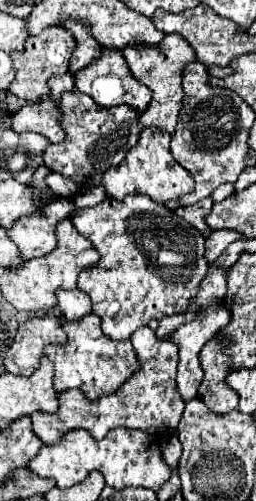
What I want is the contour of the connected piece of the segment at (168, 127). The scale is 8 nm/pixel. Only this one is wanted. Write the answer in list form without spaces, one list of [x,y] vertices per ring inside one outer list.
[[[165,35],[163,41],[159,45],[151,45],[151,47],[125,47],[123,57],[127,61],[127,65],[131,67],[131,75],[147,85],[153,93],[153,99],[145,111],[139,118],[139,123],[144,127],[157,127],[163,131],[173,133],[177,127],[177,115],[181,109],[181,101],[183,101],[183,89],[181,89],[181,77],[183,77],[183,67],[191,61],[195,61],[195,51],[193,47],[183,41],[181,35]]]

